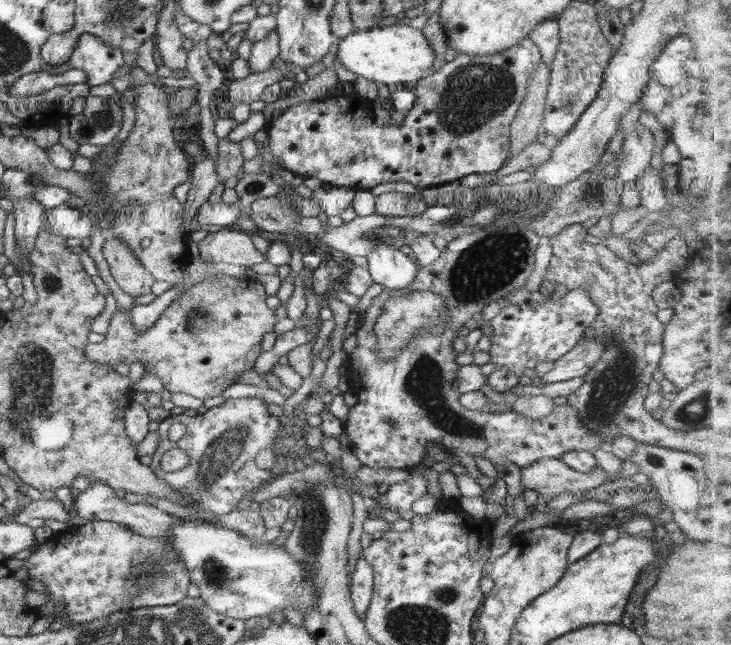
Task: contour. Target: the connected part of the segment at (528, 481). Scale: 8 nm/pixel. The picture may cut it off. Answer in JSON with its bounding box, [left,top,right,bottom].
[521,458,608,503]

